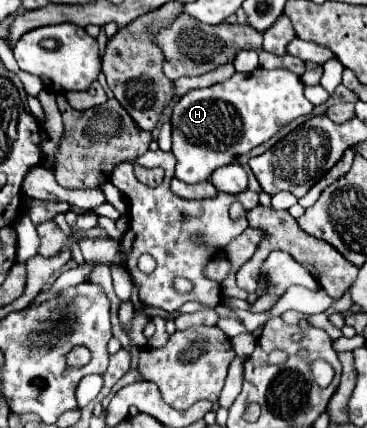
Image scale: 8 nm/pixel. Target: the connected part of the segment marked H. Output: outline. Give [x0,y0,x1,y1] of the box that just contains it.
[171,67,313,183]

